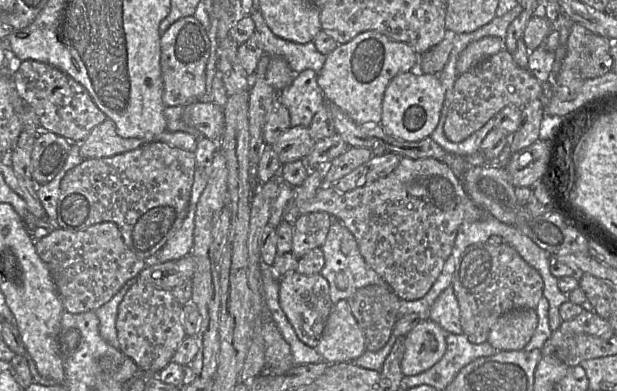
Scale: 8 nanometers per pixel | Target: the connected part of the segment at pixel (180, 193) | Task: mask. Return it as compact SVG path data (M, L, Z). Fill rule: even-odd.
M160 141L107 158L84 159L69 170L61 181L57 204L57 226L81 231L92 225L112 222L117 225L127 247L139 258L152 260L155 254L181 228L187 215L196 170L194 152Z

